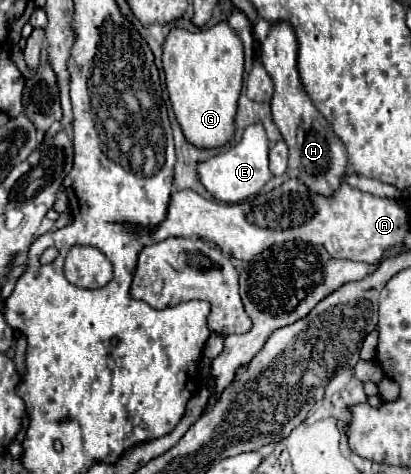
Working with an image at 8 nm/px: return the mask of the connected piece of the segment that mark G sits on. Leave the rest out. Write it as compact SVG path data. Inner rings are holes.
M218 22L212 28L200 28L198 32L172 28L164 42L162 62L172 110L186 140L198 148L224 146L234 134L236 102L242 90L244 48L240 36L228 22Z

